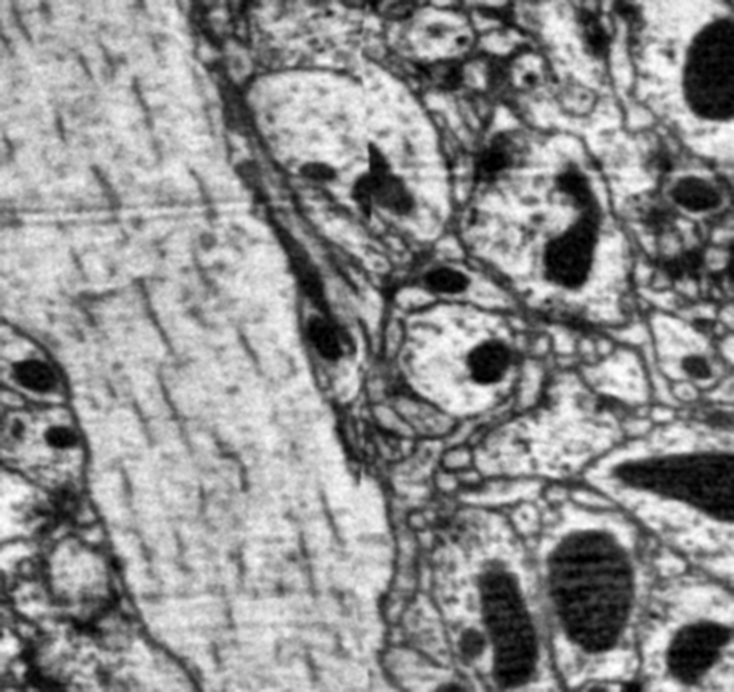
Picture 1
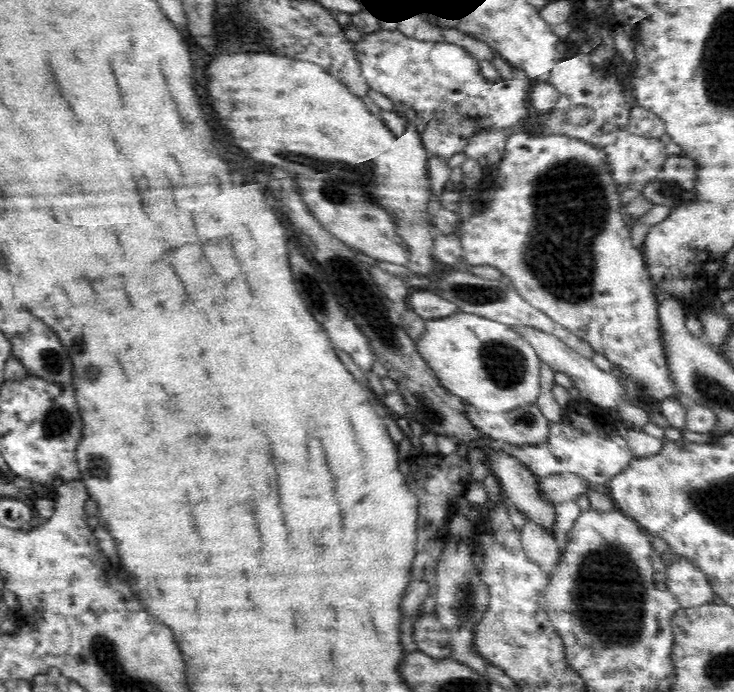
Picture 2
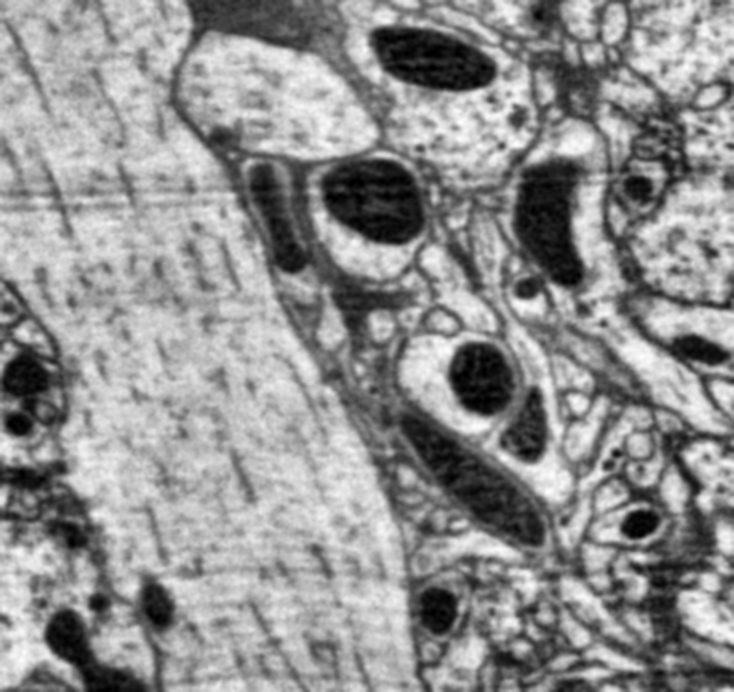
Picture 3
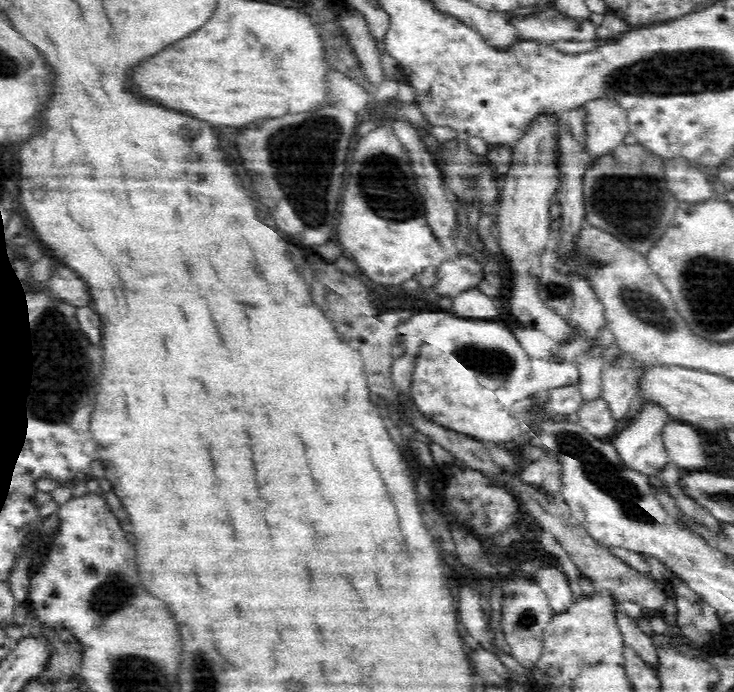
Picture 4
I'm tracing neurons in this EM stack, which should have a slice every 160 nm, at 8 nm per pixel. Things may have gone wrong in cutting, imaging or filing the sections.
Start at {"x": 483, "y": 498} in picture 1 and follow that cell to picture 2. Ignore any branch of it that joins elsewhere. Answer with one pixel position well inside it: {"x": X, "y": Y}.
{"x": 559, "y": 488}

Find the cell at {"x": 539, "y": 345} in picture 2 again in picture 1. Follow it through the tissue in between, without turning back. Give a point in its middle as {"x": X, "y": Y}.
{"x": 621, "y": 376}

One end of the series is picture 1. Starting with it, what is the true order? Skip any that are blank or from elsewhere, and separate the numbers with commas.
1, 2, 3, 4

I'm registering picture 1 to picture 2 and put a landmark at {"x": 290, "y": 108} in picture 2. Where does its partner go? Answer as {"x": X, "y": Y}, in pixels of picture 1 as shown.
{"x": 306, "y": 116}

